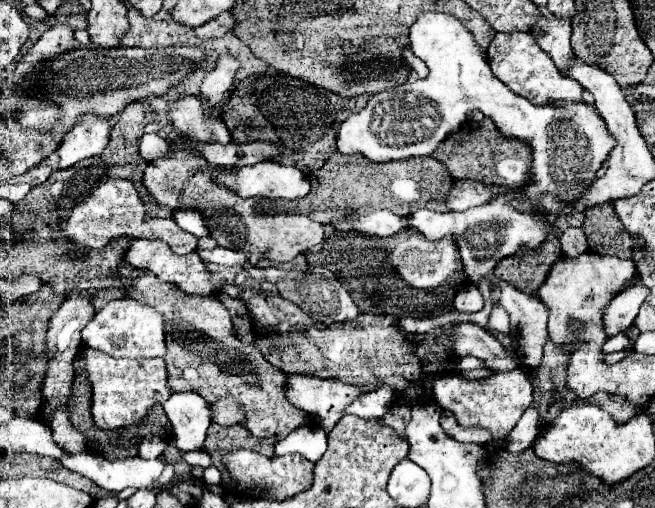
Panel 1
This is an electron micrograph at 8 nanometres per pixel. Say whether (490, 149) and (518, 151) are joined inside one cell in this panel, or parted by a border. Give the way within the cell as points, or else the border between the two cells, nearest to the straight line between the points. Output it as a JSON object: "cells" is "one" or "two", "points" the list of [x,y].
{"cells":"one","points":[[505,147]]}

